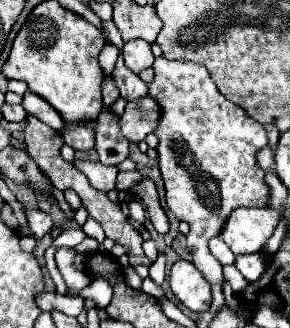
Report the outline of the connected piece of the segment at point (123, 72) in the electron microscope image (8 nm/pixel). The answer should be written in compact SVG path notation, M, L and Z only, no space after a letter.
M119 54L119 60L115 64L115 70L113 70L113 78L115 78L115 84L117 88L121 90L121 96L131 102L131 100L137 100L141 96L147 94L147 84L135 74L131 72L125 64L123 64L123 56Z

